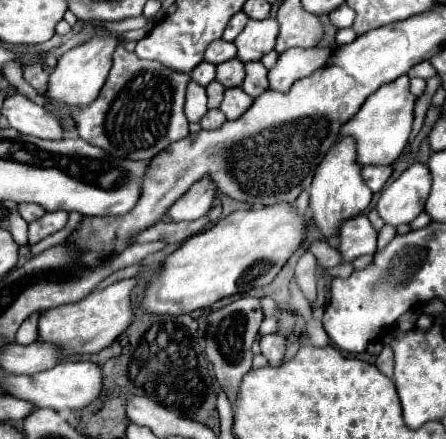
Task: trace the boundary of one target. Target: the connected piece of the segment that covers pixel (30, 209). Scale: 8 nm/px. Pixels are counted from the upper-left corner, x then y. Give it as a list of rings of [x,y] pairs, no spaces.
[[[25,203],[25,205],[19,205],[19,213],[21,213],[21,217],[23,217],[27,223],[33,223],[33,221],[37,221],[39,217],[45,215],[45,209],[41,209],[41,205]]]

